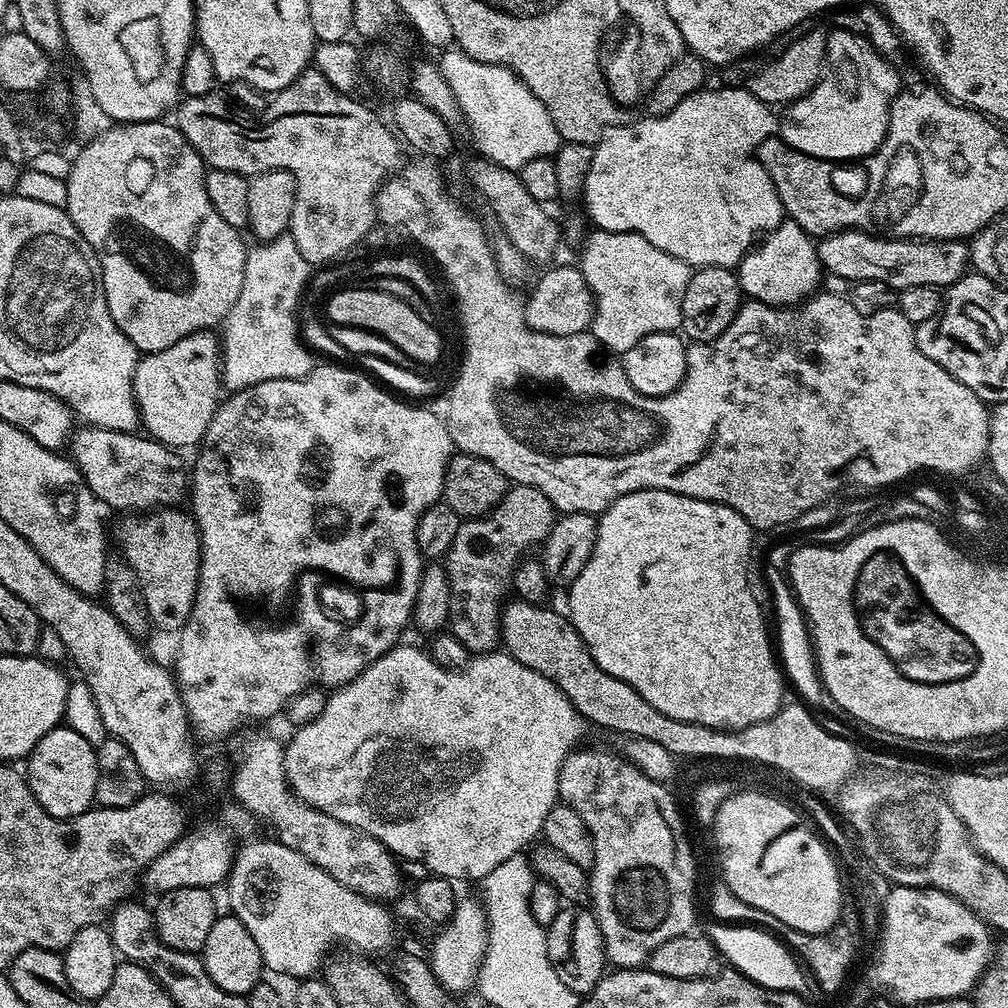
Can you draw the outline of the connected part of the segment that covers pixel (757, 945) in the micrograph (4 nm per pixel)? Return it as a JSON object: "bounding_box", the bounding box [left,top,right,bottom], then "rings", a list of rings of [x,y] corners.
{"bounding_box":[704,922,810,993],"rings":[[[719,922],[709,923],[704,934],[719,950],[721,957],[735,971],[749,976],[755,984],[764,988],[773,988],[776,992],[807,993],[810,980],[799,960],[788,951],[782,942],[757,928],[745,928],[742,924],[725,925]]]}

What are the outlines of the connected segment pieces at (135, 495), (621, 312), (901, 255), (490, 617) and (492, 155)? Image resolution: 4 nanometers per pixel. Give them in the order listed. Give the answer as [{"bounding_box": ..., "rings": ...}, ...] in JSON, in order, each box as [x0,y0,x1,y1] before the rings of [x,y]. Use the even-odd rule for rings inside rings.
[{"bounding_box":[70,426,190,510],"rings":[[[99,426],[77,427],[70,440],[74,461],[92,493],[109,509],[152,510],[157,506],[176,506],[190,492],[190,472],[177,453],[159,440],[144,434],[119,432]]]},{"bounding_box":[578,231,693,354],"rings":[[[593,231],[583,241],[584,253],[580,256],[578,267],[592,289],[594,311],[590,331],[598,343],[609,353],[623,354],[630,350],[642,338],[659,332],[676,332],[682,322],[682,298],[686,294],[686,286],[690,282],[693,269],[686,262],[658,250],[646,238],[637,232],[601,232]]]},{"bounding_box":[816,232,970,290],"rings":[[[829,232],[816,244],[816,253],[821,269],[825,273],[833,272],[844,280],[873,280],[876,284],[885,284],[888,288],[903,290],[914,286],[926,286],[937,290],[947,290],[965,276],[970,268],[970,248],[962,240],[890,240],[886,236],[871,236],[869,232]]]},{"bounding_box":[446,484,557,653],"rings":[[[517,484],[509,487],[488,515],[461,523],[446,557],[446,567],[452,586],[450,632],[467,646],[469,653],[490,652],[501,643],[500,614],[506,600],[504,595],[512,588],[516,565],[525,554],[531,553],[528,552],[531,548],[543,545],[557,519],[556,509],[542,490]]]},{"bounding_box":[438,46,562,170],"rings":[[[452,46],[439,53],[438,63],[442,78],[450,82],[450,90],[454,90],[454,98],[460,107],[463,123],[472,127],[472,140],[481,157],[489,160],[491,164],[497,164],[503,168],[513,170],[522,169],[532,159],[544,157],[555,157],[562,143],[558,134],[558,126],[550,118],[546,106],[542,106],[540,99],[523,84],[512,69],[504,67],[503,64],[487,64],[470,58],[459,47]]]}]

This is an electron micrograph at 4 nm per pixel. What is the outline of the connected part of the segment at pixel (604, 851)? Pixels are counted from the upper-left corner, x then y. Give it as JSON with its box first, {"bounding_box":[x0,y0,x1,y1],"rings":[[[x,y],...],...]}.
{"bounding_box":[558,750,696,968],"rings":[[[573,750],[562,762],[562,770],[558,774],[558,796],[578,814],[582,814],[582,822],[586,822],[586,830],[590,830],[594,842],[594,862],[590,869],[591,897],[590,908],[596,913],[596,921],[602,930],[604,954],[609,965],[616,968],[638,968],[648,963],[652,951],[660,948],[670,938],[687,936],[696,924],[696,860],[692,857],[692,848],[688,845],[688,836],[684,833],[684,820],[680,817],[680,808],[676,800],[667,792],[663,783],[652,780],[644,771],[631,763],[623,755],[615,756],[612,752],[580,752]]]}

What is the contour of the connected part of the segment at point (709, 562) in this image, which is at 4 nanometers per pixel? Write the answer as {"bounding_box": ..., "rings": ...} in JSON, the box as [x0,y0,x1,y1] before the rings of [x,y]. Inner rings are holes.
{"bounding_box":[566,488,786,730],"rings":[[[653,488],[618,498],[599,517],[594,550],[586,566],[582,566],[582,574],[578,574],[578,578],[574,578],[567,589],[569,592],[566,615],[590,650],[594,662],[598,662],[598,666],[602,666],[606,674],[614,674],[614,678],[634,686],[634,690],[638,690],[638,694],[642,694],[642,698],[646,698],[646,702],[650,702],[654,710],[662,710],[662,714],[675,720],[701,724],[717,730],[739,730],[774,715],[786,700],[786,676],[778,663],[773,637],[772,640],[768,637],[768,628],[764,625],[760,604],[748,585],[748,555],[752,552],[752,536],[754,530],[744,521],[742,514],[709,500],[699,500]]]}

